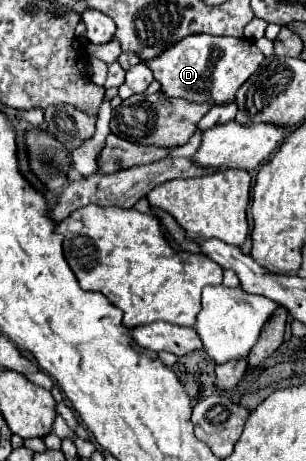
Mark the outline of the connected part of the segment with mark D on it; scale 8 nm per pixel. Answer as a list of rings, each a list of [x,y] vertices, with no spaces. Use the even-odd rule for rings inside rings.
[[[196,34],[184,38],[180,44],[168,48],[168,52],[156,56],[156,60],[148,60],[146,64],[152,68],[154,78],[162,84],[166,96],[184,96],[192,102],[230,102],[234,100],[236,90],[256,72],[256,68],[264,62],[264,54],[258,46],[248,38],[226,38],[226,36],[210,36]]]

